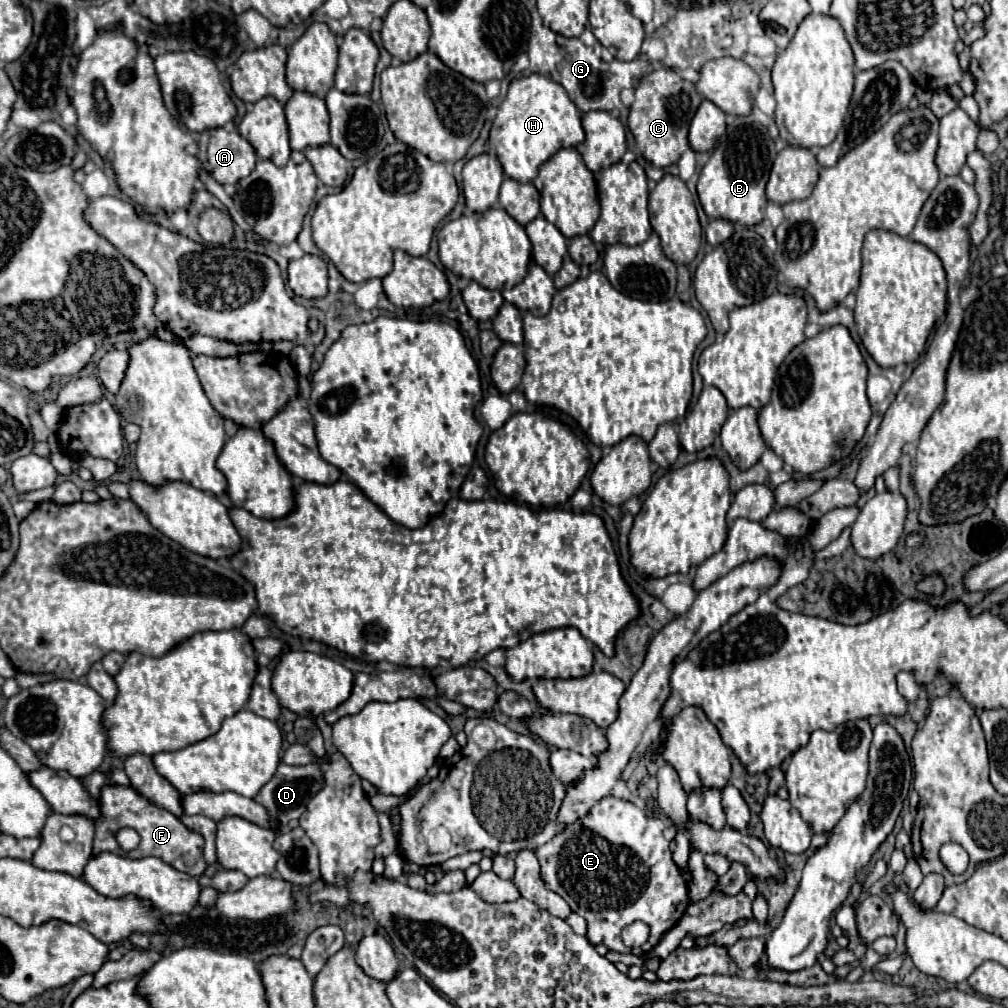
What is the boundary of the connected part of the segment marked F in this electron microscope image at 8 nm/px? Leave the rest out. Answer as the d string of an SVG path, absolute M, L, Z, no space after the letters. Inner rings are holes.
M107 786L101 790L99 802L103 804L103 820L95 826L95 844L93 844L93 854L95 852L113 852L129 858L145 858L145 856L155 856L173 866L179 872L187 872L189 876L201 876L207 870L207 862L203 858L203 836L195 830L189 830L177 816L167 812L165 808L155 806L149 802L145 796L141 796L137 790L129 786ZM121 828L133 828L139 832L141 842L135 850L123 852L115 840L115 834Z

